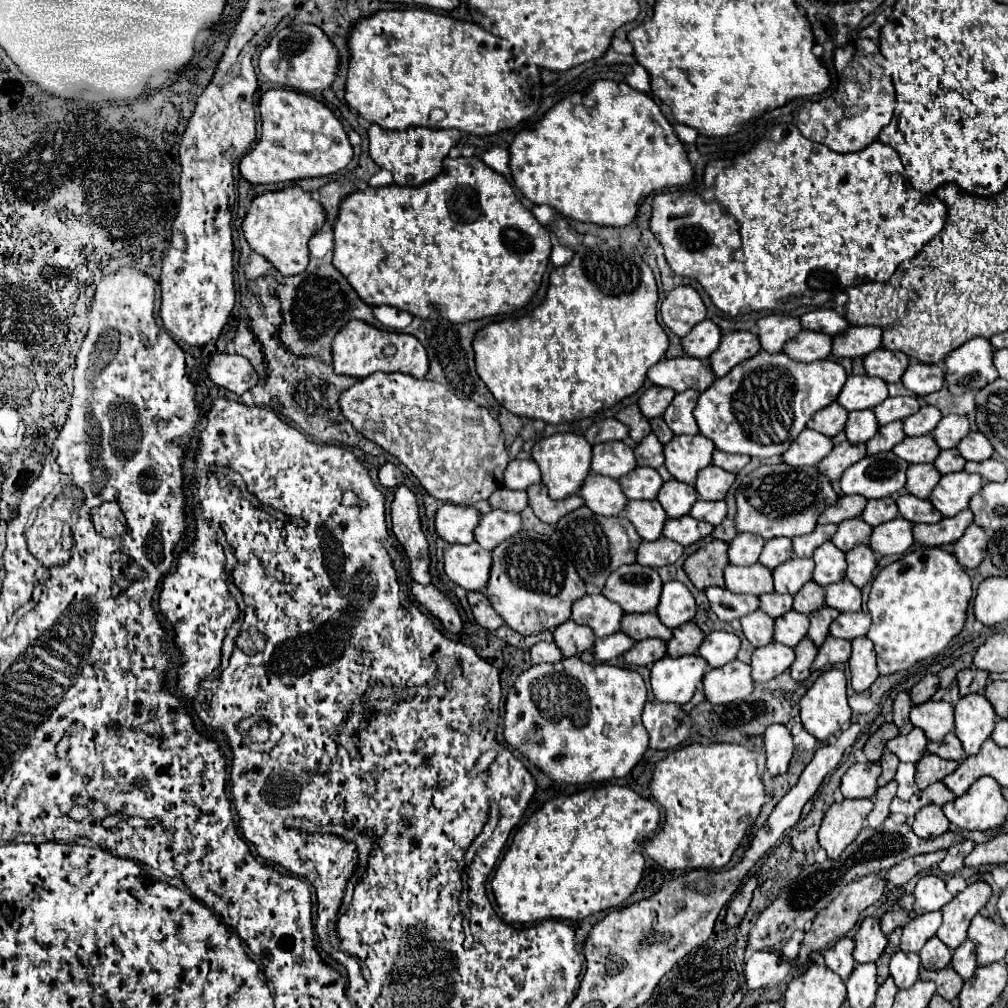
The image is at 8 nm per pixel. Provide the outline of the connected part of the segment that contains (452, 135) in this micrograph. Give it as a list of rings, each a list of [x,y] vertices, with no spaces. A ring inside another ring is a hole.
[[[380,125],[368,127],[370,137],[370,157],[376,161],[378,167],[388,169],[394,175],[396,185],[418,187],[442,173],[442,161],[446,159],[448,151],[460,143],[462,133],[456,129],[426,129],[414,127],[406,131],[386,131]]]

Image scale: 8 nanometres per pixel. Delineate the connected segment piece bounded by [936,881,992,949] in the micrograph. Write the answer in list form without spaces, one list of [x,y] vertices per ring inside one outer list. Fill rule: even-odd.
[[[984,881],[970,883],[962,893],[958,893],[942,909],[944,923],[942,923],[940,931],[936,933],[936,937],[942,943],[946,943],[948,949],[960,947],[968,939],[966,931],[968,931],[970,919],[988,903],[990,895],[992,895],[992,889],[988,883],[984,883]]]

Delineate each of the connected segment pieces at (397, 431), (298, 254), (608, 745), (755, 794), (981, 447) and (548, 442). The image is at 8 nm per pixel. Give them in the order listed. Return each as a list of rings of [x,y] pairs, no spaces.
[[[372,373],[364,379],[360,379],[360,383],[356,383],[354,387],[346,389],[340,397],[340,407],[344,411],[344,417],[364,435],[368,437],[370,441],[374,441],[376,445],[380,445],[382,449],[386,449],[388,453],[396,455],[418,479],[420,483],[426,487],[426,491],[440,499],[440,501],[450,501],[450,503],[456,503],[456,505],[474,505],[476,501],[480,499],[488,499],[496,489],[500,489],[504,485],[504,471],[510,463],[510,457],[508,457],[508,451],[506,451],[506,445],[504,445],[504,435],[502,435],[502,427],[500,423],[492,417],[490,419],[490,411],[484,409],[482,405],[470,401],[470,399],[458,399],[454,393],[450,393],[444,385],[440,383],[434,383],[434,381],[428,381],[428,379],[416,379],[412,375],[404,375],[404,373]]]
[[[292,185],[254,197],[242,223],[242,229],[252,251],[264,255],[284,277],[288,277],[298,275],[308,267],[310,261],[308,241],[322,229],[324,223],[326,211],[322,203],[312,199],[308,191],[300,189],[298,185]]]
[[[578,657],[564,659],[564,663],[532,665],[518,675],[514,687],[506,697],[504,737],[536,763],[556,783],[602,783],[626,777],[632,767],[648,751],[648,731],[642,725],[642,711],[646,703],[646,685],[640,673],[616,665],[590,665]]]
[[[692,743],[676,749],[664,757],[650,783],[650,791],[660,807],[666,811],[666,823],[662,831],[650,837],[644,845],[646,853],[668,871],[692,871],[692,869],[722,869],[732,859],[732,853],[742,843],[748,829],[754,825],[764,805],[764,785],[756,775],[756,755],[740,745],[728,743]]]
[[[972,429],[968,437],[964,437],[964,441],[958,443],[958,451],[966,461],[984,461],[994,455],[992,443],[976,429]]]
[[[556,433],[546,439],[540,439],[532,449],[532,457],[540,465],[542,483],[548,487],[548,495],[552,495],[552,499],[566,499],[580,491],[584,479],[590,473],[592,445],[584,439],[584,435]]]

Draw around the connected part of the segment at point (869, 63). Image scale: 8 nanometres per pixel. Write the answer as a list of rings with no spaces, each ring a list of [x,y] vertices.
[[[856,39],[842,49],[834,51],[834,65],[840,77],[838,89],[822,101],[806,101],[794,111],[794,123],[804,137],[824,143],[836,153],[854,153],[866,149],[878,139],[882,127],[886,127],[894,113],[894,87],[886,59],[878,45],[870,39]]]

